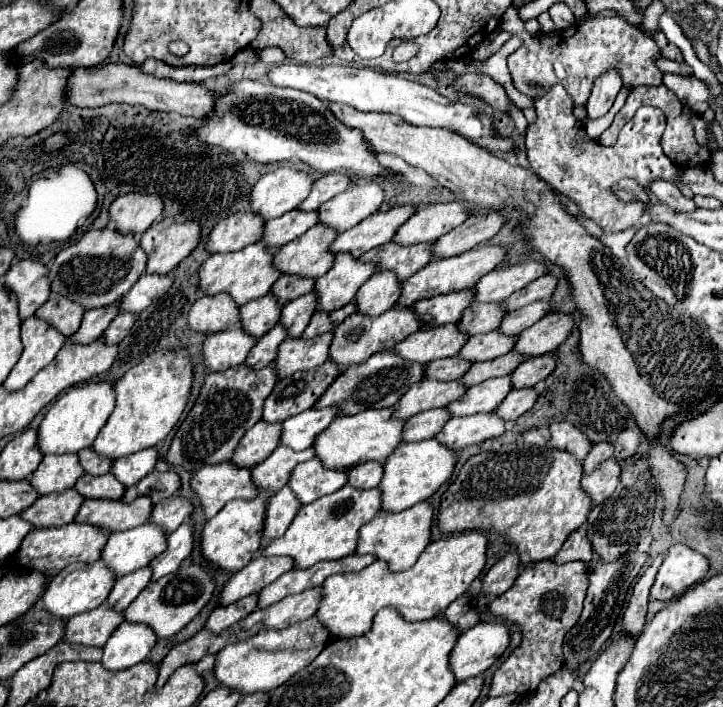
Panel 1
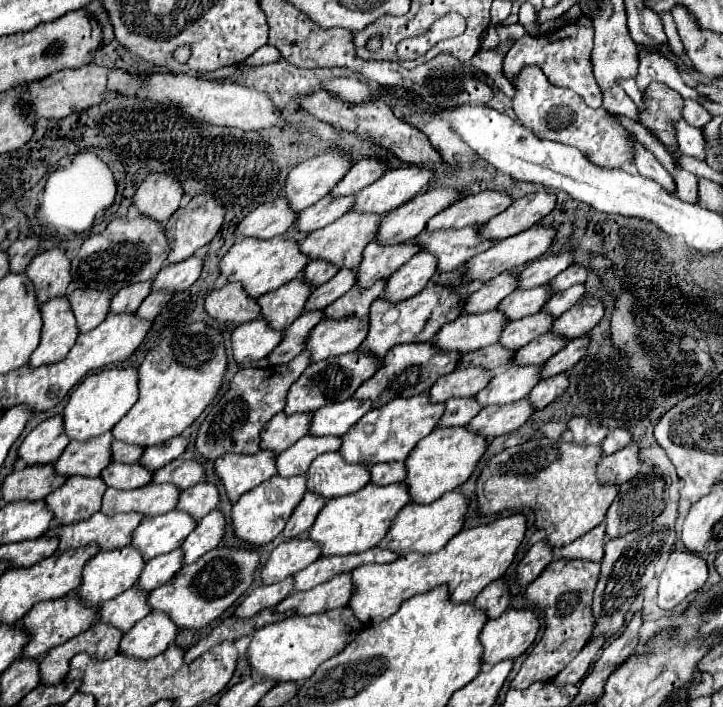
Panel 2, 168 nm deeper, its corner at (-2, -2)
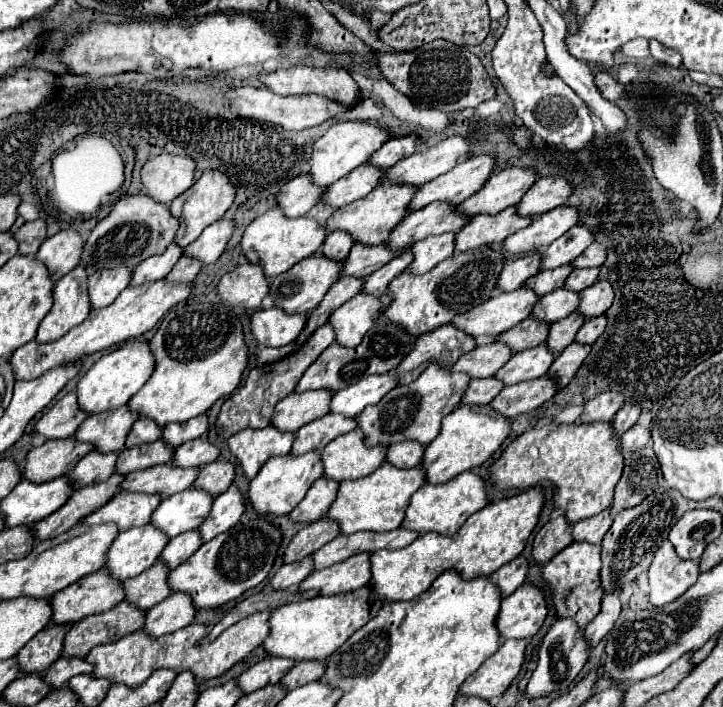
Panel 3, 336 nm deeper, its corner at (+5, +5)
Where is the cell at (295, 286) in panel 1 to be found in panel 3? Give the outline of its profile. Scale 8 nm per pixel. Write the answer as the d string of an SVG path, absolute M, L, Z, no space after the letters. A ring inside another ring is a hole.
M335 230L327 236L321 252L323 256L327 258L333 258L333 260L345 260L347 258L347 252L351 250L355 242L351 242L351 236L349 234L343 234L343 230Z

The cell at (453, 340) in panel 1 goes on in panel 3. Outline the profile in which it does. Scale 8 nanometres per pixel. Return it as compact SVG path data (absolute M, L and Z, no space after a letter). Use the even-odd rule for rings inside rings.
M519 288L501 292L499 296L475 306L467 314L453 320L459 330L471 336L499 336L531 316L531 310L539 302L539 296L531 288Z

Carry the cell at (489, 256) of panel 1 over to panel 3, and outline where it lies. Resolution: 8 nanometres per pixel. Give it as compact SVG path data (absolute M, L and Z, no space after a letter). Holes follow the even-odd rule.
M559 206L553 208L541 216L535 216L531 226L511 234L503 248L505 252L523 254L523 252L543 252L551 242L555 242L559 236L563 236L569 228L573 228L579 222L579 210L575 206Z

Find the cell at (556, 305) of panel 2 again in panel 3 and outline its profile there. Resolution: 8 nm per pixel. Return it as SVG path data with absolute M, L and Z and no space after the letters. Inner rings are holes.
M575 268L565 282L565 288L581 292L599 278L599 268Z

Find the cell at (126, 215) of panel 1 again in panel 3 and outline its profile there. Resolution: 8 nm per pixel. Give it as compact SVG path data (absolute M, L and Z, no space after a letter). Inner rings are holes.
M161 154L143 166L141 180L145 192L157 202L171 204L195 182L195 162L187 156Z

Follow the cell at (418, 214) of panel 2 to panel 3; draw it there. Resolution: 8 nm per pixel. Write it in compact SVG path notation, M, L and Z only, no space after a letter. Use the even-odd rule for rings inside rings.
M481 154L461 160L453 170L427 182L427 186L421 186L421 190L413 196L411 210L419 210L437 200L447 200L447 202L467 200L471 194L483 188L495 166L497 160L491 154Z

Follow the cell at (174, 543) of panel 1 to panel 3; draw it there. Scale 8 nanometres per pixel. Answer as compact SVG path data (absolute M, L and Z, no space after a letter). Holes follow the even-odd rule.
M231 484L227 492L223 492L221 496L215 498L213 502L213 510L209 514L209 518L201 524L199 532L203 536L203 540L211 540L221 532L227 532L231 526L235 526L239 522L239 518L245 512L245 498L241 494L241 490Z

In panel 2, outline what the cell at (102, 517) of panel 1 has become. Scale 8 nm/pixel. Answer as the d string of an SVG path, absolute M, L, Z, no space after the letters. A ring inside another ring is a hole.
M144 485L132 491L118 491L108 487L102 497L100 513L142 513L144 517L164 515L176 507L178 493L180 491L174 485Z

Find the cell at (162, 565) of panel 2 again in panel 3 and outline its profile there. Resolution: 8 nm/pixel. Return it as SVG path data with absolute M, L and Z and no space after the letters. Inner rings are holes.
M191 530L191 532L183 532L175 538L171 538L171 542L165 546L163 554L159 560L167 562L171 568L177 568L181 562L185 562L191 554L195 554L195 550L203 544L203 540L199 538L199 530Z

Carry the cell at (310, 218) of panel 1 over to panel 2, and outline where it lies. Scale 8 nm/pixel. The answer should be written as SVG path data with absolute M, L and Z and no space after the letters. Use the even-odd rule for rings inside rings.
M326 195L316 205L310 205L308 209L298 213L298 217L294 221L294 229L304 231L304 233L322 229L328 223L342 217L344 213L348 213L352 205L354 205L354 195L346 195L346 197L328 197Z

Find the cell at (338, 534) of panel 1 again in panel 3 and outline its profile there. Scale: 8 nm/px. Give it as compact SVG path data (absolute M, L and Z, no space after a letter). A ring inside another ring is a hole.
M383 462L373 474L359 480L345 480L339 486L337 500L329 508L329 518L337 520L341 526L341 534L355 532L387 532L401 526L407 510L407 502L415 490L419 490L427 480L423 478L423 470L415 468L397 468L391 462Z

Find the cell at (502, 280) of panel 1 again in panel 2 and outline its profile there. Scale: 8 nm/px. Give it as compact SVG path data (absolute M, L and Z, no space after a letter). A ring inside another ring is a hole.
M570 253L554 255L554 257L548 257L548 259L536 259L536 261L528 263L518 273L518 289L534 289L534 287L546 285L560 271L564 271L570 263L572 263Z

